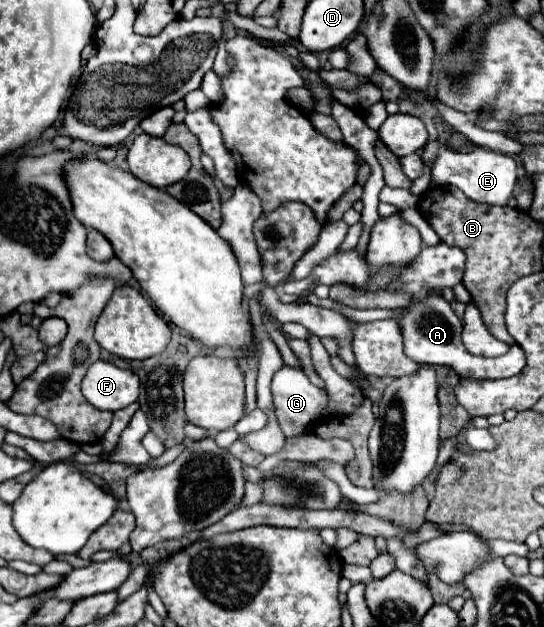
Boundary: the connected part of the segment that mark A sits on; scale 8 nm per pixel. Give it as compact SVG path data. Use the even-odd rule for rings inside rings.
M424 290L420 296L414 298L412 306L404 308L402 314L398 316L398 324L402 330L404 338L404 354L418 362L418 364L442 364L450 366L456 370L460 378L470 378L470 380L496 380L496 378L508 378L526 366L526 354L518 344L512 344L510 350L504 356L496 358L486 358L486 356L472 356L462 342L462 322L450 308L450 304L442 298L436 296L434 290Z

